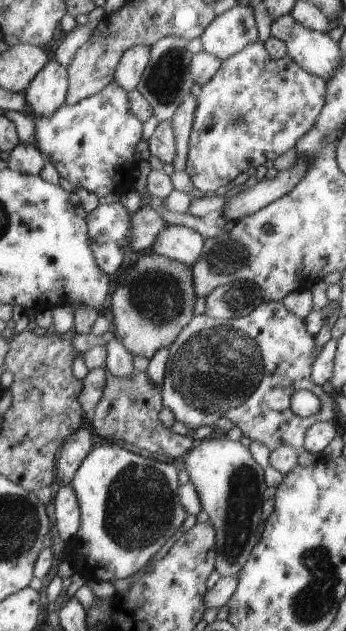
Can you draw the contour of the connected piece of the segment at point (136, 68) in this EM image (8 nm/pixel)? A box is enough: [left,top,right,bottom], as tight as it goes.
[114,45,149,91]

